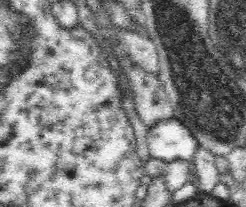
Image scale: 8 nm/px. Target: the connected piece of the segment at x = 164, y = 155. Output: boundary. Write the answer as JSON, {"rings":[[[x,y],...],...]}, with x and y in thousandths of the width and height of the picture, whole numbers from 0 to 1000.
{"rings":[[[715,570],[646,575],[598,609],[589,676],[614,768],[667,783],[776,778],[801,686]]]}

